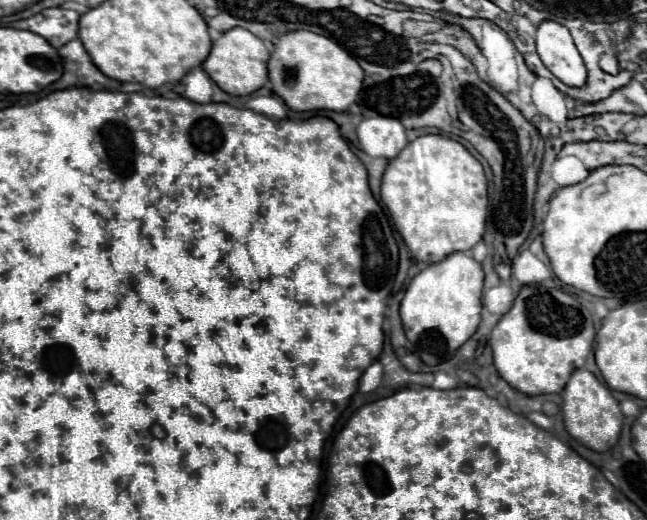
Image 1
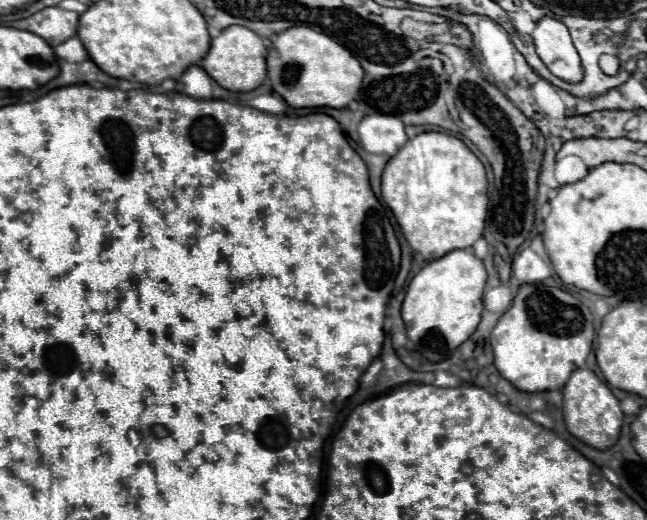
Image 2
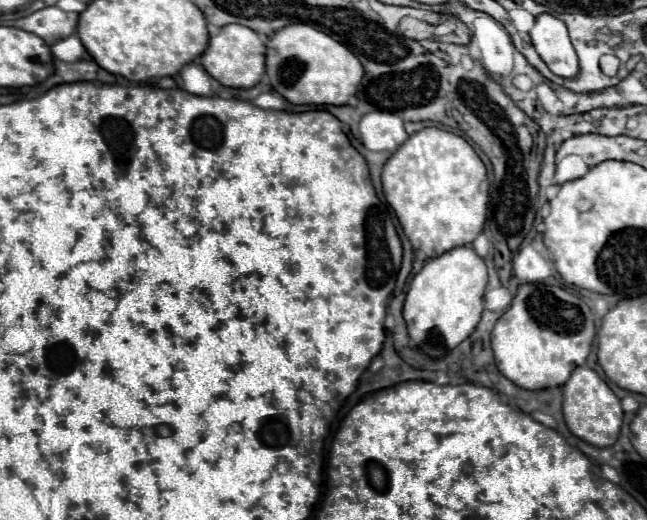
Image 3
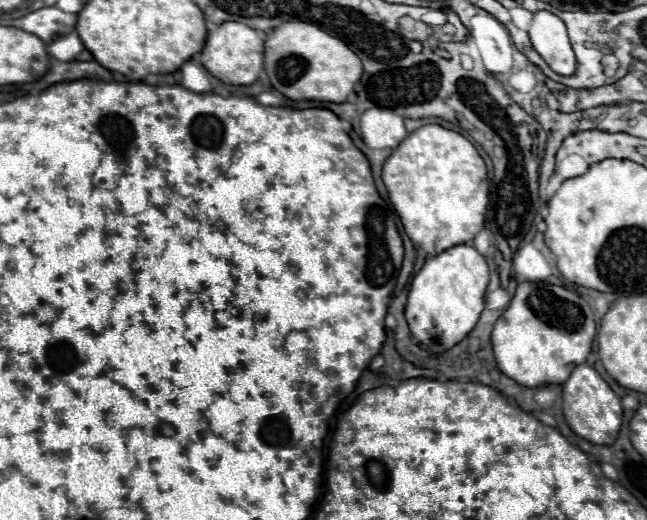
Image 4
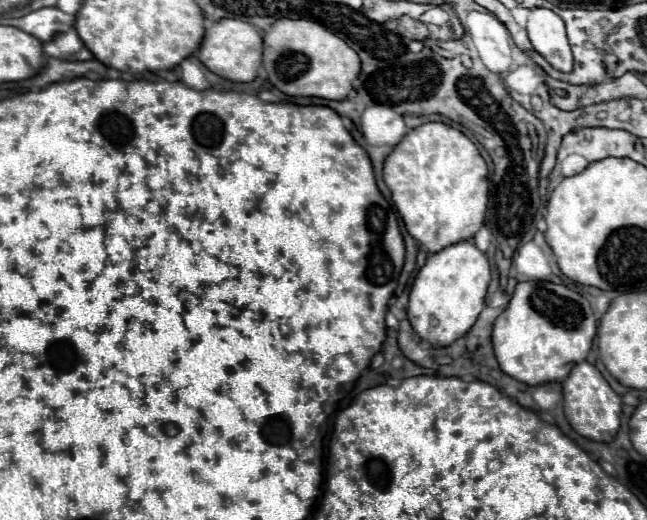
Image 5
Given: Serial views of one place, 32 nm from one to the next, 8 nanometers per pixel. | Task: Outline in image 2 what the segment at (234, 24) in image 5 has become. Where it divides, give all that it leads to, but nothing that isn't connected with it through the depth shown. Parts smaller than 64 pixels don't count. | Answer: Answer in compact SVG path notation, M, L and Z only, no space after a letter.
M228 26L210 42L208 54L200 60L200 66L222 86L232 92L248 92L258 88L266 78L266 42L244 26Z

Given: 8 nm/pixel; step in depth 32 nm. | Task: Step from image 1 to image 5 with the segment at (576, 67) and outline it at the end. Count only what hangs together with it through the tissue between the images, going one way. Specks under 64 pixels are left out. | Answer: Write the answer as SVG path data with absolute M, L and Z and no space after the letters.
M532 8L528 14L528 38L536 52L540 52L554 68L570 72L574 58L566 38L564 20L548 8Z

